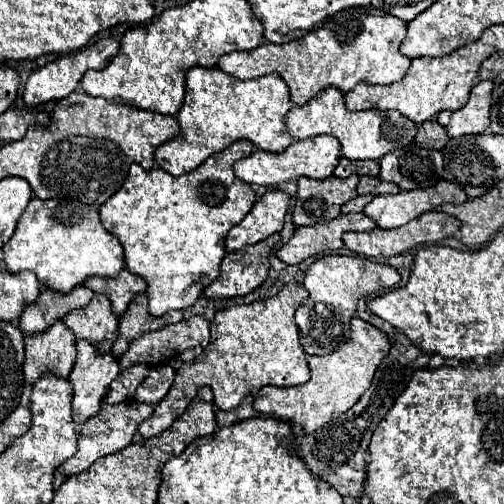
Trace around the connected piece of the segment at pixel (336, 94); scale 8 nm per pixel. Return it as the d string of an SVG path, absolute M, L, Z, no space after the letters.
M335 86L321 90L303 106L293 106L287 114L287 130L295 140L305 140L317 134L331 134L341 142L341 152L349 160L379 160L399 146L409 146L417 134L417 124L403 118L397 110L363 110L351 112L345 106L343 92Z

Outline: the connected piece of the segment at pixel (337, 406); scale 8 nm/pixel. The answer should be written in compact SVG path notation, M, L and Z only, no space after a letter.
M353 318L351 338L343 348L331 352L329 356L309 356L309 368L311 368L309 382L305 382L303 386L287 386L287 388L263 386L255 396L253 408L263 416L301 424L305 432L315 432L329 420L347 412L357 402L357 398L363 396L363 392L371 384L377 366L387 356L389 348L391 342L385 332L381 332L379 328L361 318Z

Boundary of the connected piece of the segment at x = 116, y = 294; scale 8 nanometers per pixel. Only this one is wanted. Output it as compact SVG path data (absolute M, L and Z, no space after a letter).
M121 270L121 274L113 276L113 278L99 278L99 276L91 276L87 278L87 282L83 282L87 288L91 288L93 292L103 292L109 296L111 304L113 304L113 312L117 316L121 316L131 298L139 292L145 292L147 282L135 274L131 274L129 270Z

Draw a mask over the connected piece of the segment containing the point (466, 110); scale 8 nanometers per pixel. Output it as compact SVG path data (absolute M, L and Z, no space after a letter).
M481 80L477 86L471 90L469 102L455 110L455 112L441 112L437 116L437 122L447 128L449 136L463 136L463 134L481 134L489 128L489 116L491 116L491 92L493 92L493 82Z

